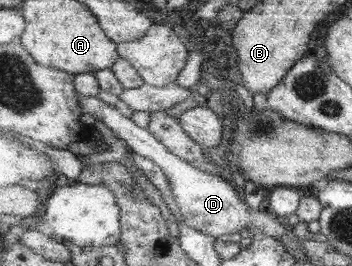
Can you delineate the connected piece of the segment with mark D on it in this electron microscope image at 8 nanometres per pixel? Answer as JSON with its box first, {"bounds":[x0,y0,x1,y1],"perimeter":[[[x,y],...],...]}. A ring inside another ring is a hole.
{"bounds":[78,93,304,248],"perimeter":[[[81,93],[78,94],[78,98],[80,98],[80,105],[83,106],[85,114],[95,116],[97,121],[104,123],[127,142],[132,151],[153,161],[160,167],[168,178],[170,190],[175,196],[175,204],[181,208],[183,220],[189,224],[189,227],[217,240],[224,234],[226,236],[239,234],[241,230],[247,233],[247,228],[251,226],[257,228],[263,234],[271,236],[271,238],[293,240],[301,248],[304,248],[302,240],[292,234],[292,230],[286,225],[285,220],[279,218],[267,208],[259,207],[256,211],[251,211],[249,204],[245,204],[243,196],[239,196],[238,190],[233,188],[232,184],[224,178],[205,173],[193,167],[191,163],[187,163],[187,160],[173,155],[147,127],[137,126],[130,116],[121,114],[113,105],[101,101],[101,98],[97,98],[97,96],[88,97]]]}

